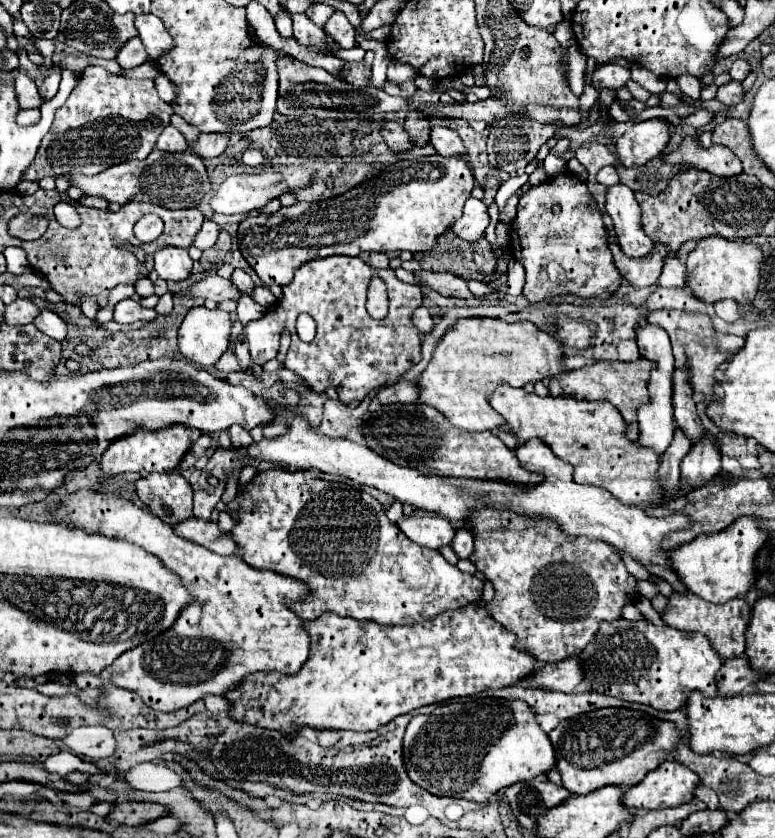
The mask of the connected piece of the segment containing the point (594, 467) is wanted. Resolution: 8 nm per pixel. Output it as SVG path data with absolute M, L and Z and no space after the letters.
M501 385L489 399L491 407L503 415L503 419L507 421L507 425L511 427L511 431L515 433L515 437L523 443L527 439L539 437L543 441L547 441L547 445L551 447L551 451L571 463L575 467L575 483L583 483L583 485L595 485L595 487L603 487L609 493L613 493L621 503L633 503L633 505L647 505L647 503L657 503L663 499L665 491L663 485L657 483L657 469L661 463L661 457L657 451L649 449L649 447L639 447L637 443L627 439L627 423L625 419L619 415L619 409L613 407L607 401L577 401L571 397L539 397L535 393L527 393L525 389L513 389L509 385Z

